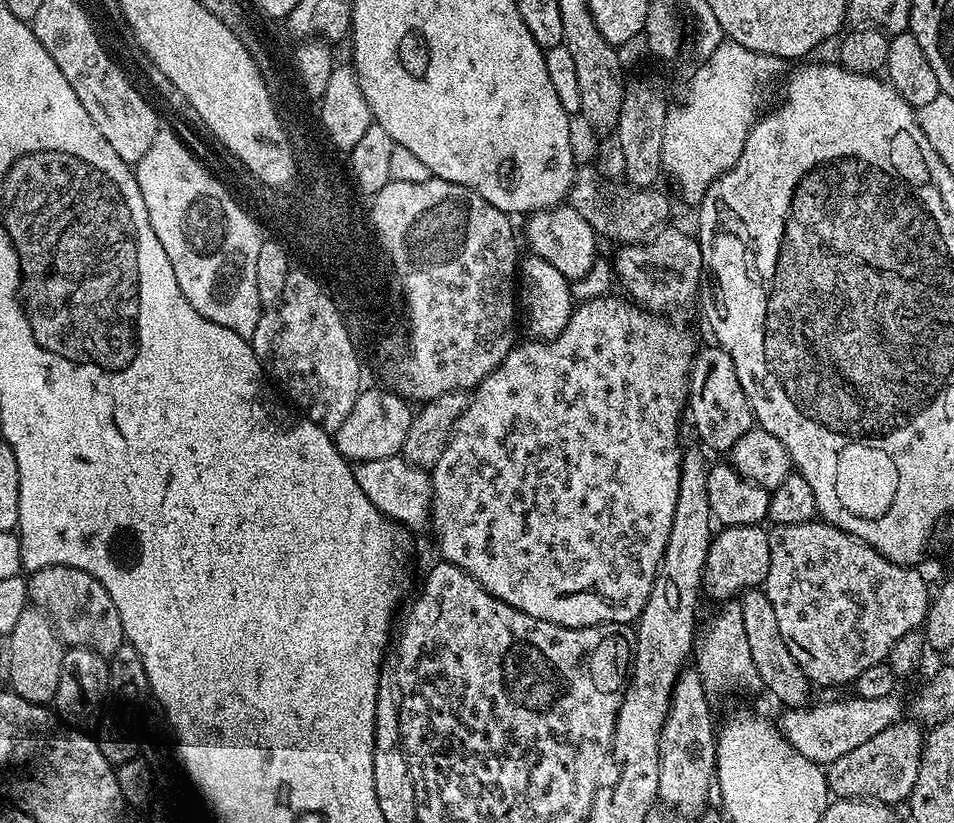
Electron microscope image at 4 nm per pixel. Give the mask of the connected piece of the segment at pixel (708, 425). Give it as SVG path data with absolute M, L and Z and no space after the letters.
M719 346L712 348L701 347L692 362L692 370L688 378L687 411L692 412L692 428L709 453L731 453L734 442L746 434L754 426L752 407L742 390L742 382L738 382L738 370L726 354L726 350Z

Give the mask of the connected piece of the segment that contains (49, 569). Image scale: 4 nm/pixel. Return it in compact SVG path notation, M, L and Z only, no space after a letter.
M46 566L31 573L27 586L27 599L41 612L47 612L65 645L90 648L99 656L111 658L114 650L126 642L118 606L110 602L110 594L106 594L104 587L90 574L70 566Z

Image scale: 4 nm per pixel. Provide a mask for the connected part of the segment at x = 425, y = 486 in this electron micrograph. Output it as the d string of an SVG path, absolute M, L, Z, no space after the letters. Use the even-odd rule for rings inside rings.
M402 455L390 458L374 458L370 462L352 464L352 473L362 486L362 494L378 506L389 520L411 530L420 532L429 527L432 514L432 477L425 469L412 465ZM413 528L413 529L412 529Z

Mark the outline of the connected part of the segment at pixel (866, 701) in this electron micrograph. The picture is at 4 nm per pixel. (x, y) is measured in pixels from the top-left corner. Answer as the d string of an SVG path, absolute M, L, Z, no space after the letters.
M853 695L852 700L834 700L830 704L820 704L817 708L805 706L785 711L784 717L778 720L781 733L806 758L815 764L827 766L834 758L842 758L849 750L862 746L862 742L874 738L874 734L882 734L892 724L901 719L899 695L886 698L862 698Z

